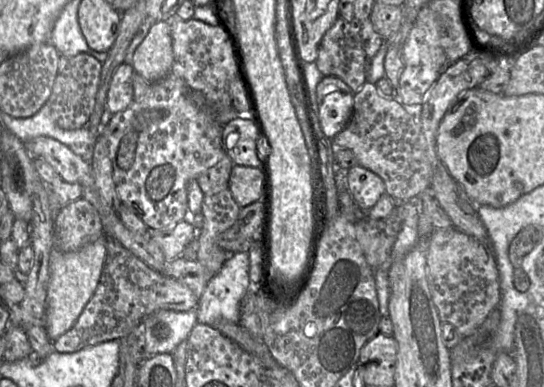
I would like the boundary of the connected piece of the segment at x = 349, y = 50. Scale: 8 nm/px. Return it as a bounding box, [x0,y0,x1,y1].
[316,16,367,93]

